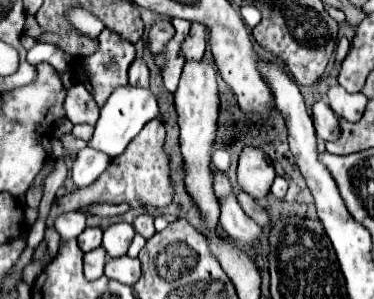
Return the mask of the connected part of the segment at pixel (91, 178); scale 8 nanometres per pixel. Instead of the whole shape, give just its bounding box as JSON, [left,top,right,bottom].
[72,147,110,189]

